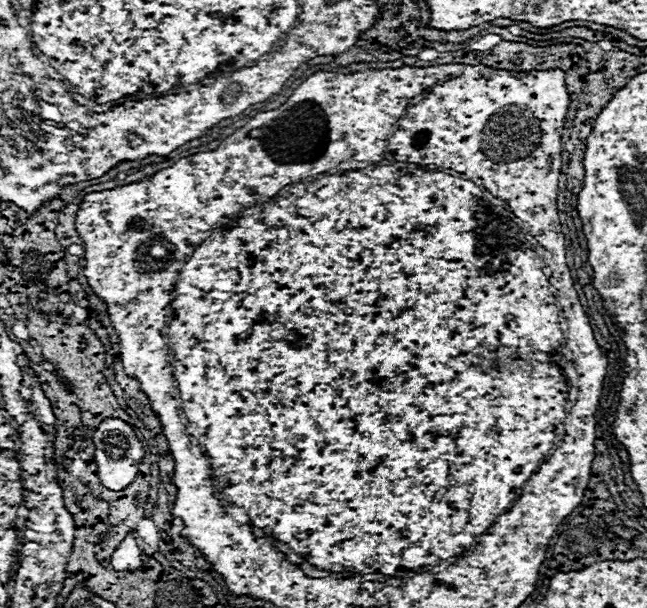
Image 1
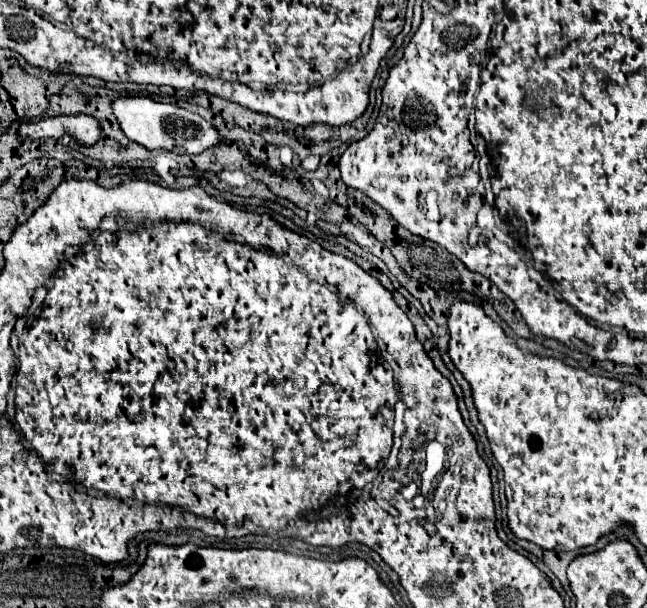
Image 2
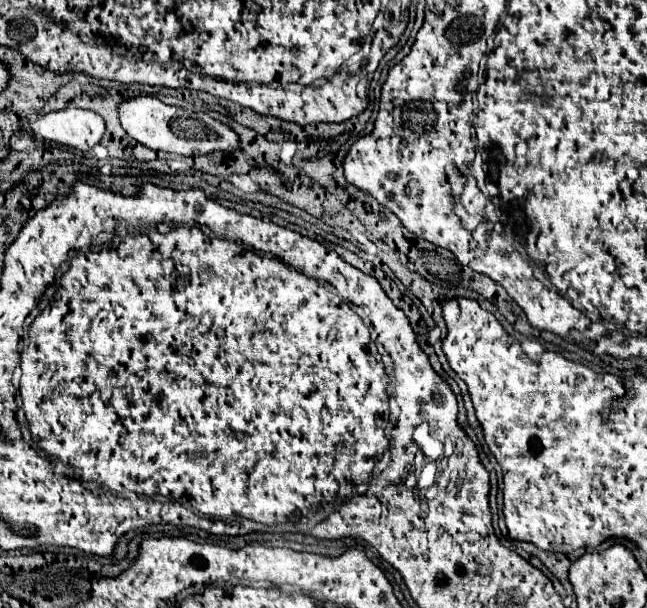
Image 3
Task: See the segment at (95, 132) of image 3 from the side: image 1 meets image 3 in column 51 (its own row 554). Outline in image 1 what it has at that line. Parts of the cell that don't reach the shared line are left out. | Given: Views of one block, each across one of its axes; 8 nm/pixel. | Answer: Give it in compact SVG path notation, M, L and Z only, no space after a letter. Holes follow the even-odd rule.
M128 534L114 550L110 566L114 570L124 570L124 572L134 572L142 566L142 552L136 546L136 538L132 534Z

